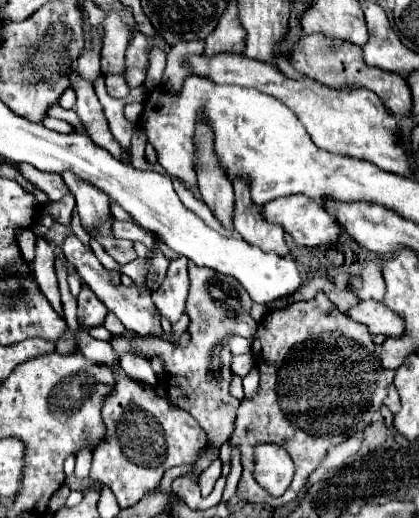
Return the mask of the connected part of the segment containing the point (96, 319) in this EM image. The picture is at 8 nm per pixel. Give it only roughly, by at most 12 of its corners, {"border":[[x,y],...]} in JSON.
{"border":[[90,288],[78,294],[80,326],[102,326],[108,310]]}

